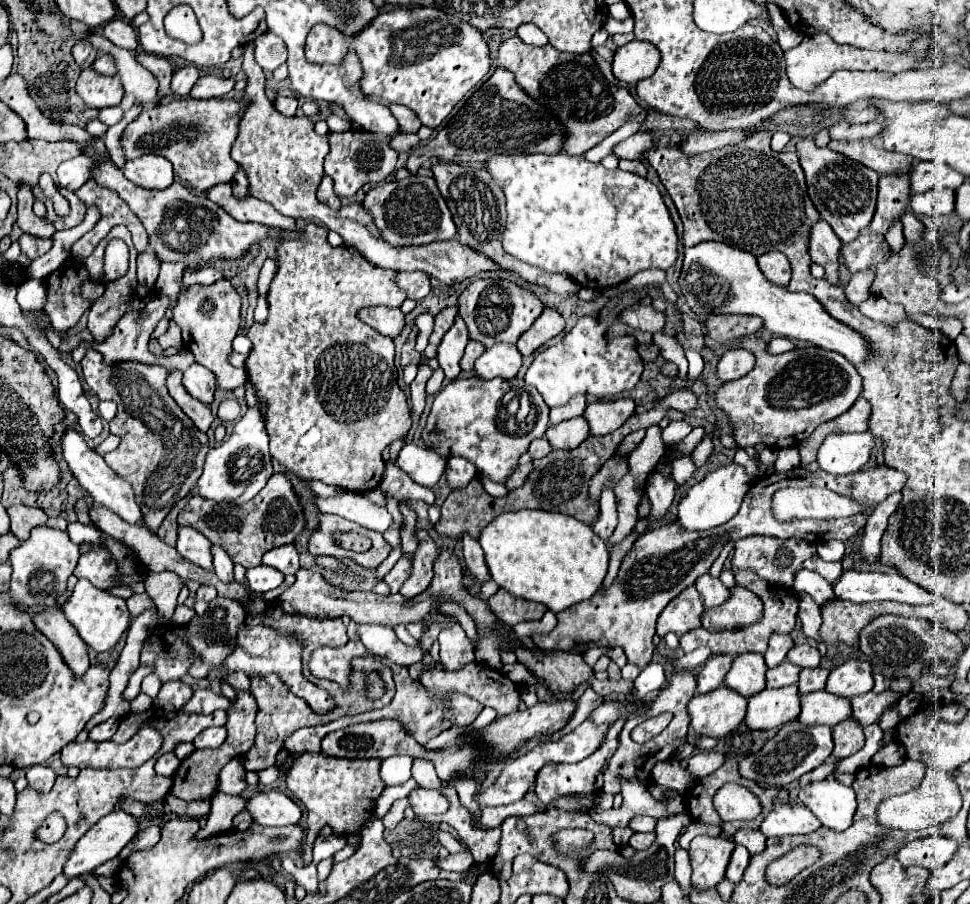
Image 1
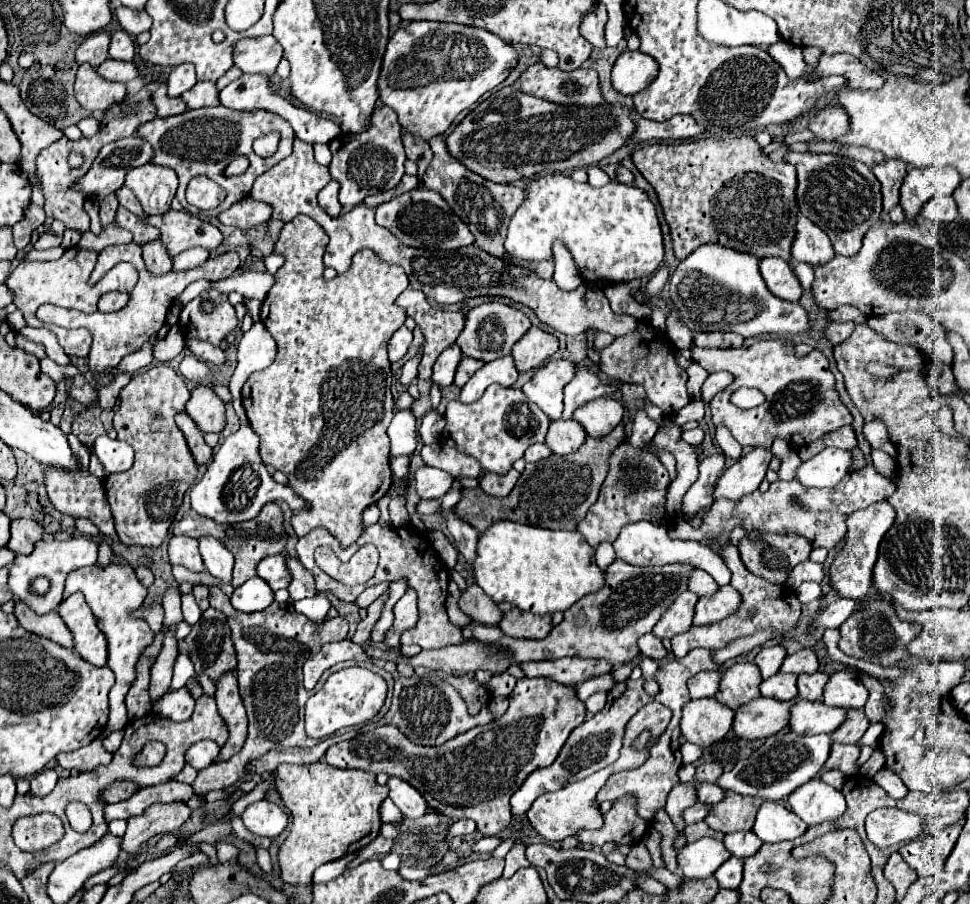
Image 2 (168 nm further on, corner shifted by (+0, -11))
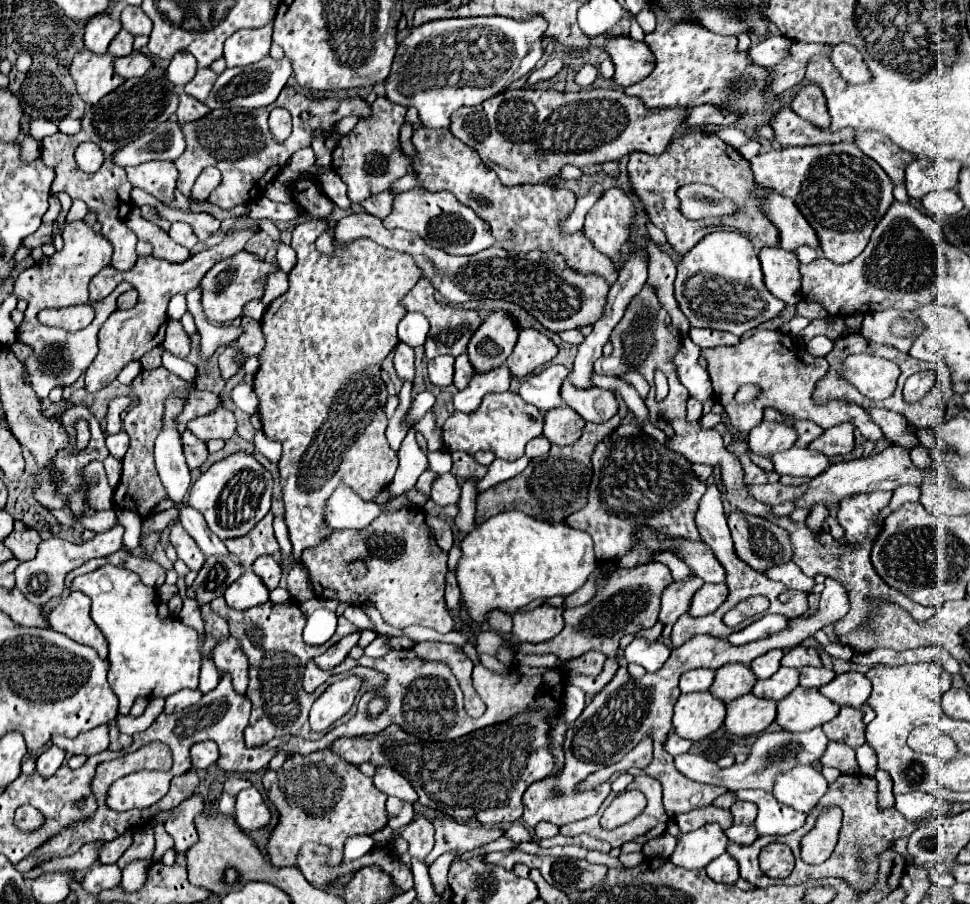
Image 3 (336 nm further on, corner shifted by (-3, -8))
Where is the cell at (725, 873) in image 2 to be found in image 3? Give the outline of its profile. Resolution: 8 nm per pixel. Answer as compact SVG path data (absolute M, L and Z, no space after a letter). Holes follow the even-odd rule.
M722 854L718 856L716 860L712 860L708 866L706 866L706 872L708 876L712 876L712 880L716 882L722 882L722 884L736 884L736 880L740 878L738 874L738 864L732 856L728 854Z

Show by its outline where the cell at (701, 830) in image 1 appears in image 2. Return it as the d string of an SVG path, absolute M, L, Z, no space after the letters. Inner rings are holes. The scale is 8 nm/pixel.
M705 821L691 823L691 825L687 825L687 827L685 827L685 831L687 831L687 843L693 843L693 841L697 841L697 839L705 837L705 835L715 837L715 839L723 839L723 835L725 835L725 833L721 833L721 831L711 829L711 827L709 827Z

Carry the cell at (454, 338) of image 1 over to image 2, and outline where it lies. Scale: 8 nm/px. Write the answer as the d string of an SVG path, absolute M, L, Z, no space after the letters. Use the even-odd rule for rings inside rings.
M457 345L451 347L449 351L441 353L439 359L435 361L433 365L433 377L431 381L437 383L439 387L447 387L453 383L453 377L455 377L455 369L457 369L457 363L461 361L461 351L457 351Z

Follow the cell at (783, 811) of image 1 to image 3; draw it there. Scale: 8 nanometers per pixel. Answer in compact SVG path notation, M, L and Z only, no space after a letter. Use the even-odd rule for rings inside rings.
M743 789L735 791L734 794L737 800L750 800L758 806L758 816L754 826L760 836L790 834L804 826L806 814L780 804L770 792L760 789Z

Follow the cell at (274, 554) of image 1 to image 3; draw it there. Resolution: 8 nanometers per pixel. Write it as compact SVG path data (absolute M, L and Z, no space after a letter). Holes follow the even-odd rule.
M260 556L260 558L256 558L256 562L252 564L252 570L264 580L264 584L270 590L278 588L280 580L282 580L282 568L280 568L280 562L274 560L274 556Z

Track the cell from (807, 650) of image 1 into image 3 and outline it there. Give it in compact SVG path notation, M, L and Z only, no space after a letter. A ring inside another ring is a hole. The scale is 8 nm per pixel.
M796 646L792 648L790 652L786 652L786 656L782 658L782 666L788 666L788 668L804 668L804 666L822 666L822 660L816 652L816 648L812 646Z

